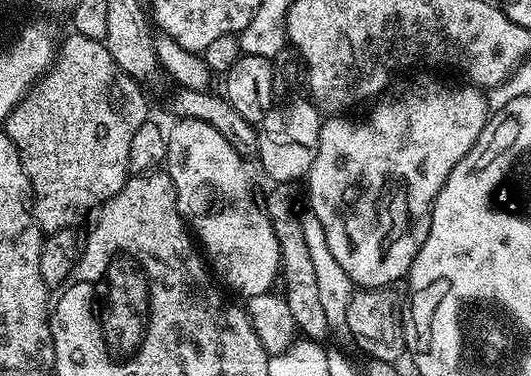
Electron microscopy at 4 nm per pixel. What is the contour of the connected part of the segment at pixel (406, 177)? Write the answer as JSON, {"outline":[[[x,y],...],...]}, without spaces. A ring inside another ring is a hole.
{"outline":[[[427,82],[416,90],[407,86],[392,98],[380,97],[374,103],[375,111],[364,122],[339,118],[343,116],[323,118],[317,160],[313,160],[313,168],[305,179],[307,194],[311,197],[309,210],[321,222],[334,259],[356,287],[398,283],[410,271],[421,244],[425,244],[435,197],[456,164],[471,151],[489,117],[488,95],[475,84],[466,85],[442,86],[439,82]]]}

